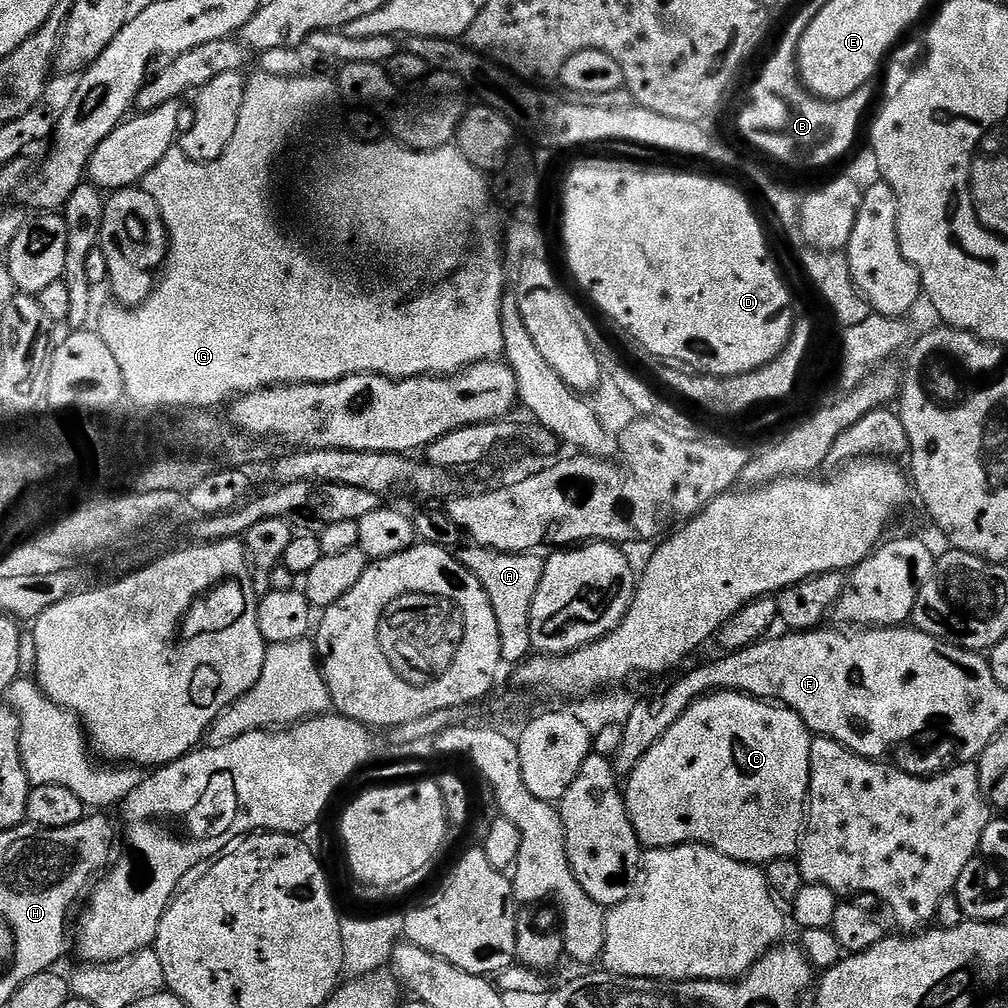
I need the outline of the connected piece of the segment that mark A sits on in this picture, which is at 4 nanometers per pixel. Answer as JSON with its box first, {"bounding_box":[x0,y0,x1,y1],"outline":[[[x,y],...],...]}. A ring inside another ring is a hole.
{"bounding_box":[458,546,545,666],"outline":[[[467,546],[458,552],[460,565],[486,590],[490,606],[494,606],[494,618],[498,618],[500,659],[505,665],[519,666],[529,659],[533,651],[530,642],[530,610],[534,606],[534,594],[538,594],[538,582],[542,582],[545,557],[532,552],[499,552],[493,548]]]}

